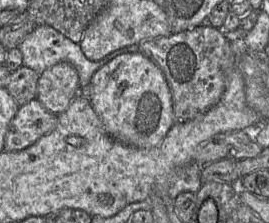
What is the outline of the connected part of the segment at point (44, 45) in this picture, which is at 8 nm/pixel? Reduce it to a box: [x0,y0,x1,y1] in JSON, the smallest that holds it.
[18,25,140,89]

